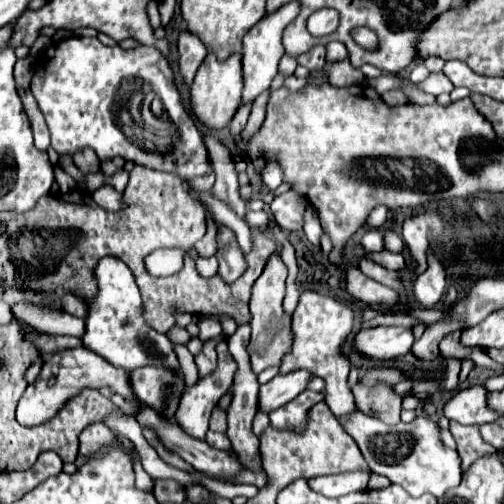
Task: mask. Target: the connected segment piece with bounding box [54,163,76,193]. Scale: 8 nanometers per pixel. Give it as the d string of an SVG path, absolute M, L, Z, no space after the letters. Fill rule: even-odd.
M58 163L54 165L54 177L61 193L68 193L76 186L75 181L68 174L62 171Z

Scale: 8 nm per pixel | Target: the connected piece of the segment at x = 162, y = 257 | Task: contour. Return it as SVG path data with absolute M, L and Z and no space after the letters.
M162 248L156 249L144 259L144 265L150 275L164 277L164 275L174 275L182 269L186 253L184 249L179 248Z

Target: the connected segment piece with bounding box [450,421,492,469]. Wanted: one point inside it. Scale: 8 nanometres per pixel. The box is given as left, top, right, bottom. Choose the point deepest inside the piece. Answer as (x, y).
(470, 443)

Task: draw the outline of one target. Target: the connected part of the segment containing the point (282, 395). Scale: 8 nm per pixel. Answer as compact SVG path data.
M296 369L286 375L276 375L266 385L260 387L260 411L270 413L272 409L278 409L280 405L286 405L292 401L300 391L308 387L312 373L306 369Z

